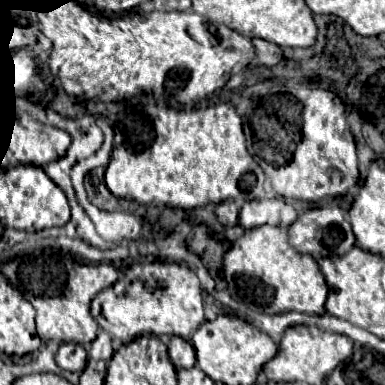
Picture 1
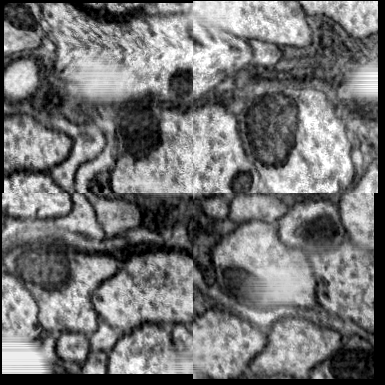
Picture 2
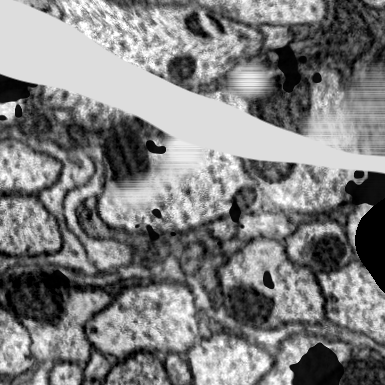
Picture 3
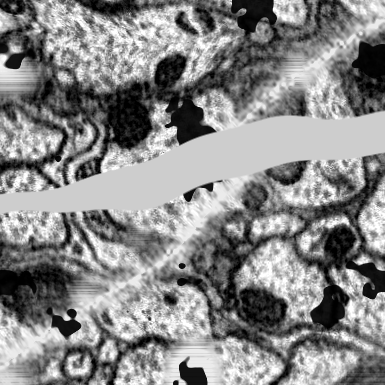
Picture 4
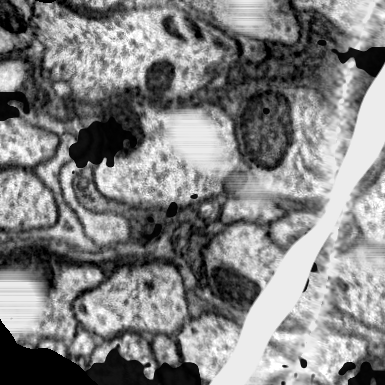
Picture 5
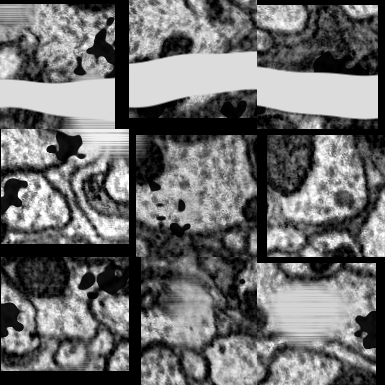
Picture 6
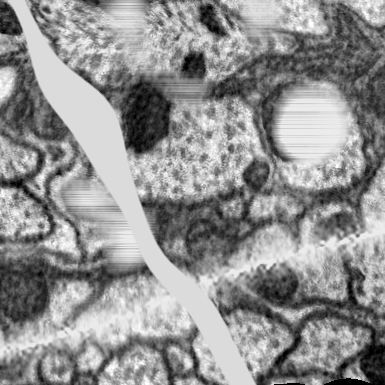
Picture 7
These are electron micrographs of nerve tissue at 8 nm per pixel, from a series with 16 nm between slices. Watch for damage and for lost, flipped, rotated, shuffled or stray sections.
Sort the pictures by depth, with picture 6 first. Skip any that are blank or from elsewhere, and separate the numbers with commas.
6, 1, 4, 5, 3, 2, 7

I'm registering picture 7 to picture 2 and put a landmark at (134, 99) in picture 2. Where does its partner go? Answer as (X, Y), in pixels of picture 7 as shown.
(146, 84)

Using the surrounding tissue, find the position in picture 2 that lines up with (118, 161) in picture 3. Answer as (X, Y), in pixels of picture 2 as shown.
(130, 132)

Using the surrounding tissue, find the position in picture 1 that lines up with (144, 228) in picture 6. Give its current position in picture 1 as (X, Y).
(137, 204)

